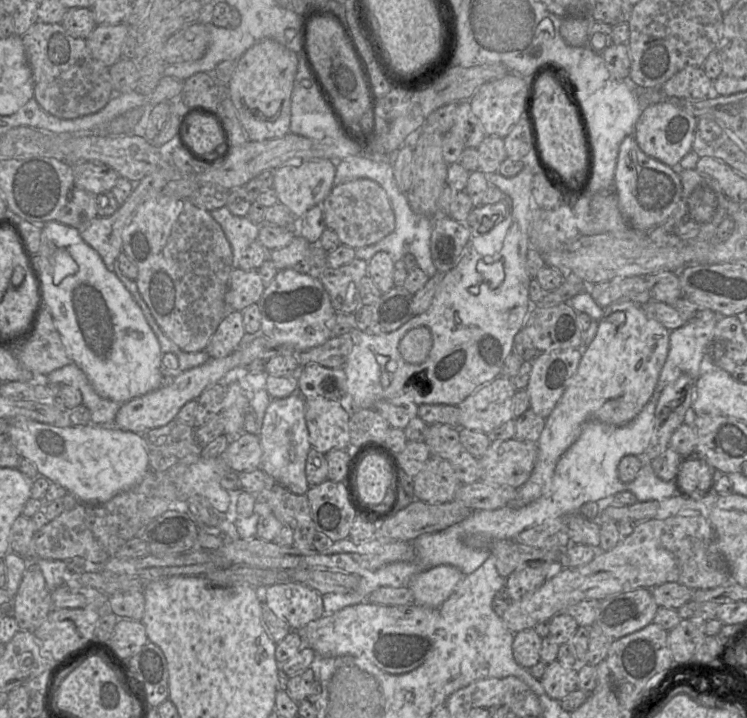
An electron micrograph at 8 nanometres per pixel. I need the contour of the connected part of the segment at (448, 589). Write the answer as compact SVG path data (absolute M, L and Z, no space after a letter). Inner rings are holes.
M438 565L422 570L409 583L414 602L439 609L455 591L463 576L459 569L450 565Z

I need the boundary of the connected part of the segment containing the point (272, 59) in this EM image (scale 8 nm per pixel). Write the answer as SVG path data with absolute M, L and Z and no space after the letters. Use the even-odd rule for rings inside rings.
M270 39L257 42L237 60L227 87L249 140L281 138L290 133L291 96L297 71L297 54Z

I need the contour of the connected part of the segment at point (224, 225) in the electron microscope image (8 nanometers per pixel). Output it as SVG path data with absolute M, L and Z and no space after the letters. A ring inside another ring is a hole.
M226 206L210 211L219 223L232 249L233 267L239 267L239 261L248 246L257 240L260 225L246 216L234 215Z

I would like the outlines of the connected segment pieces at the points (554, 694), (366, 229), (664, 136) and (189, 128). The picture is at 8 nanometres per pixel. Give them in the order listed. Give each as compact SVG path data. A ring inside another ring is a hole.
M556 659L547 665L540 681L545 692L551 698L562 700L578 689L578 671L565 668Z
M368 178L335 185L321 203L321 208L326 227L338 235L343 245L354 249L380 241L395 228L395 214L386 191Z
M669 102L644 105L636 122L633 137L639 148L647 156L669 166L677 167L681 159L692 150L692 144L697 126L697 118L686 111L675 107Z
M199 113L187 118L182 134L185 142L196 152L212 153L213 156L216 155L215 150L226 141L226 135L216 119Z

